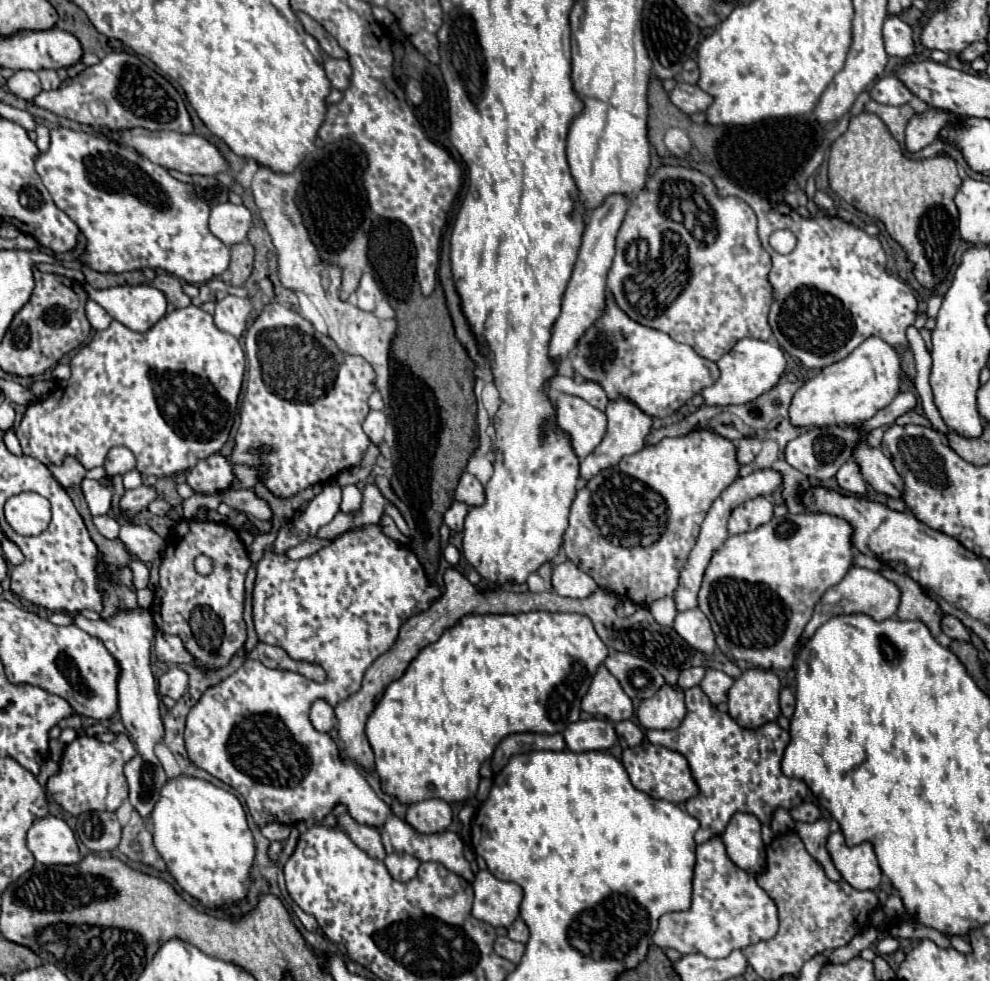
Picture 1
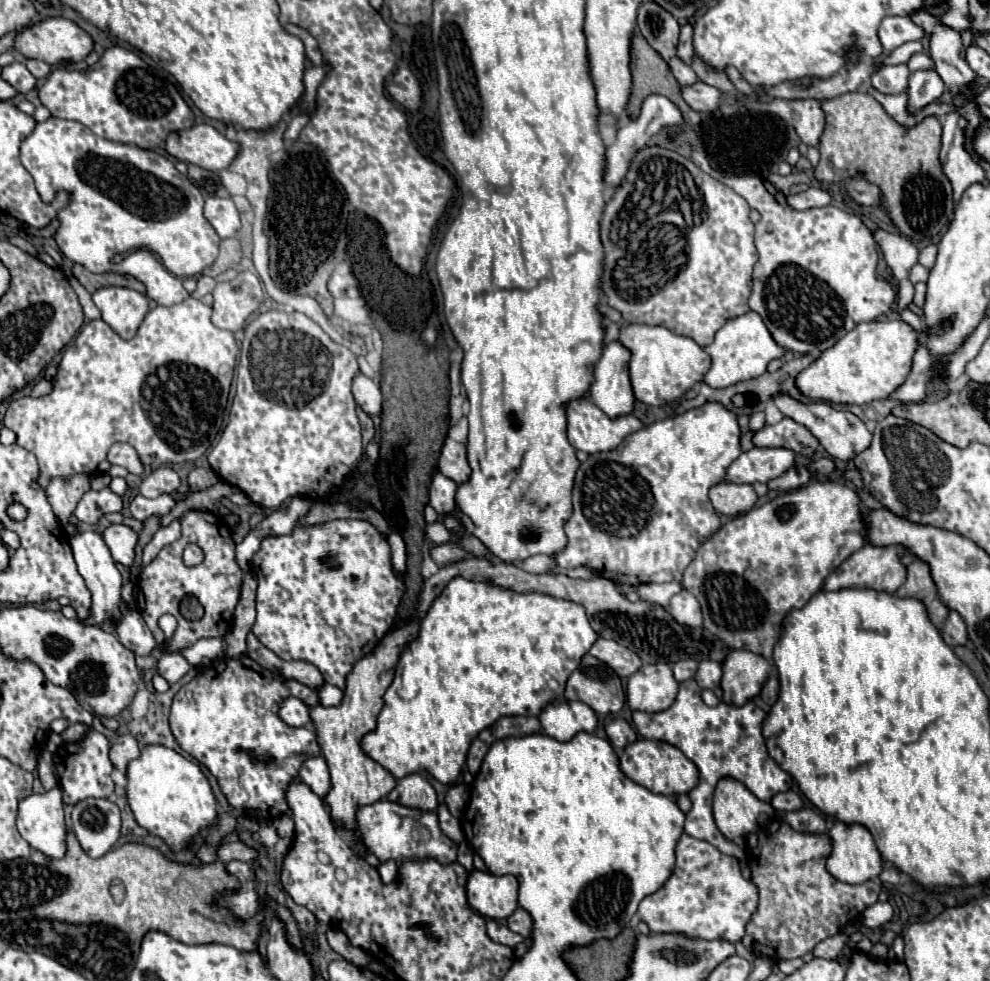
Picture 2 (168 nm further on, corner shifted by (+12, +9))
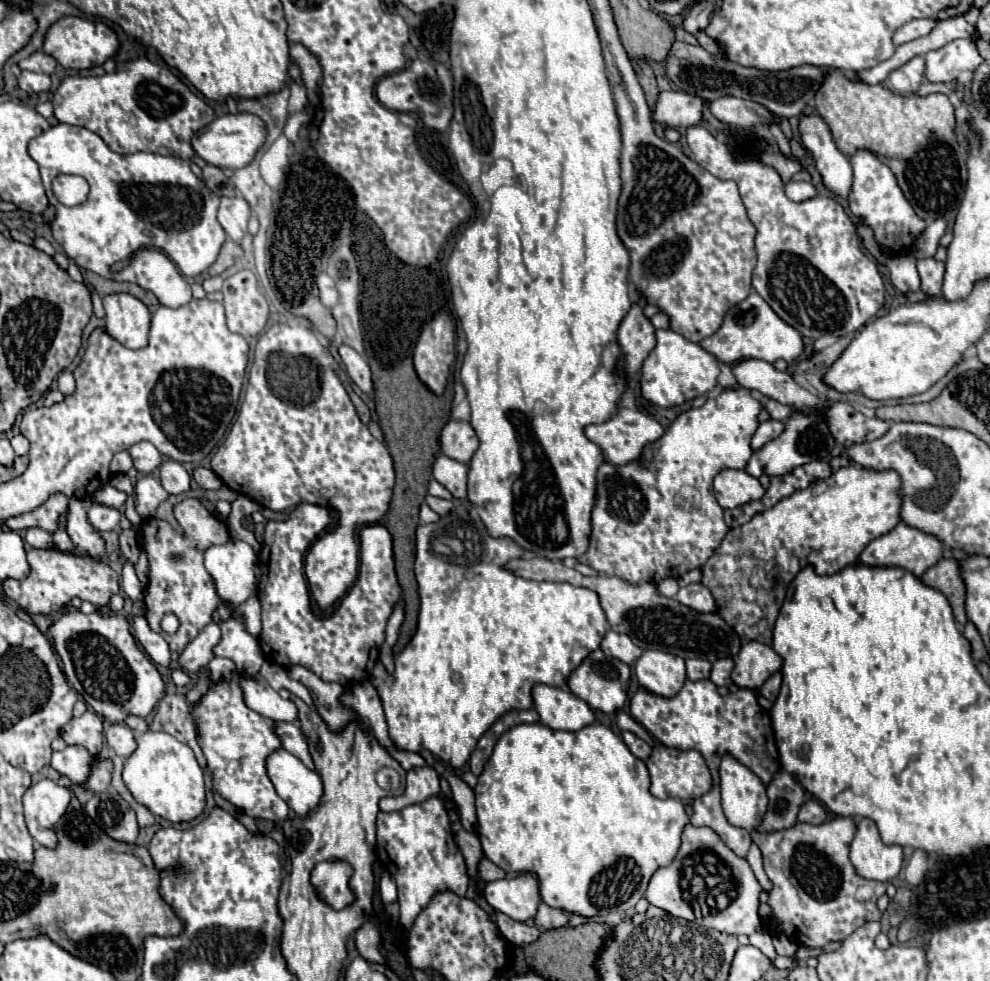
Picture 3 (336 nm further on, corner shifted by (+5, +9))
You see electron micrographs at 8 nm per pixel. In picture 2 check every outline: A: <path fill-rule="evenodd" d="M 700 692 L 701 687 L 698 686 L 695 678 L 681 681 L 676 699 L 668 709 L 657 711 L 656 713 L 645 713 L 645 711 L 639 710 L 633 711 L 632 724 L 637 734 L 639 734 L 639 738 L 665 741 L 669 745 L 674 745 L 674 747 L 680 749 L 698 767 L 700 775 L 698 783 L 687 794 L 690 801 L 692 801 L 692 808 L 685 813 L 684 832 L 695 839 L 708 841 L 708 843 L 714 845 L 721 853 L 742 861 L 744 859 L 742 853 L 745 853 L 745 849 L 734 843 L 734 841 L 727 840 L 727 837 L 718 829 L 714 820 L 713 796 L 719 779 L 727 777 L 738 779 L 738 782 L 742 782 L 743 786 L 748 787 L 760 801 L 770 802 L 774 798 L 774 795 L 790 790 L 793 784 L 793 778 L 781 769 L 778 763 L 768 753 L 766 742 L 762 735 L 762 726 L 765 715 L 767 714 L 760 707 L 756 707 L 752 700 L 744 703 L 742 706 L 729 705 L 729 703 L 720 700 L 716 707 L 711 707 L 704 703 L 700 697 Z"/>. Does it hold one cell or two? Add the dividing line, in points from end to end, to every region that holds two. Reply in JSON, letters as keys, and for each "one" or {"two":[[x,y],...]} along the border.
{"A":"one"}

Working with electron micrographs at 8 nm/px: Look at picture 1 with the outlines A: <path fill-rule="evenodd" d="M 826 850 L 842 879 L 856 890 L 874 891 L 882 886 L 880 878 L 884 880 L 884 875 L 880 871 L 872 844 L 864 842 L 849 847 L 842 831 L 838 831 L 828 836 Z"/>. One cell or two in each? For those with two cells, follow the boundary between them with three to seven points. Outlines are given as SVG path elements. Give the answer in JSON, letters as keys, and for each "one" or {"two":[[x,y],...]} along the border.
{"A":"one"}

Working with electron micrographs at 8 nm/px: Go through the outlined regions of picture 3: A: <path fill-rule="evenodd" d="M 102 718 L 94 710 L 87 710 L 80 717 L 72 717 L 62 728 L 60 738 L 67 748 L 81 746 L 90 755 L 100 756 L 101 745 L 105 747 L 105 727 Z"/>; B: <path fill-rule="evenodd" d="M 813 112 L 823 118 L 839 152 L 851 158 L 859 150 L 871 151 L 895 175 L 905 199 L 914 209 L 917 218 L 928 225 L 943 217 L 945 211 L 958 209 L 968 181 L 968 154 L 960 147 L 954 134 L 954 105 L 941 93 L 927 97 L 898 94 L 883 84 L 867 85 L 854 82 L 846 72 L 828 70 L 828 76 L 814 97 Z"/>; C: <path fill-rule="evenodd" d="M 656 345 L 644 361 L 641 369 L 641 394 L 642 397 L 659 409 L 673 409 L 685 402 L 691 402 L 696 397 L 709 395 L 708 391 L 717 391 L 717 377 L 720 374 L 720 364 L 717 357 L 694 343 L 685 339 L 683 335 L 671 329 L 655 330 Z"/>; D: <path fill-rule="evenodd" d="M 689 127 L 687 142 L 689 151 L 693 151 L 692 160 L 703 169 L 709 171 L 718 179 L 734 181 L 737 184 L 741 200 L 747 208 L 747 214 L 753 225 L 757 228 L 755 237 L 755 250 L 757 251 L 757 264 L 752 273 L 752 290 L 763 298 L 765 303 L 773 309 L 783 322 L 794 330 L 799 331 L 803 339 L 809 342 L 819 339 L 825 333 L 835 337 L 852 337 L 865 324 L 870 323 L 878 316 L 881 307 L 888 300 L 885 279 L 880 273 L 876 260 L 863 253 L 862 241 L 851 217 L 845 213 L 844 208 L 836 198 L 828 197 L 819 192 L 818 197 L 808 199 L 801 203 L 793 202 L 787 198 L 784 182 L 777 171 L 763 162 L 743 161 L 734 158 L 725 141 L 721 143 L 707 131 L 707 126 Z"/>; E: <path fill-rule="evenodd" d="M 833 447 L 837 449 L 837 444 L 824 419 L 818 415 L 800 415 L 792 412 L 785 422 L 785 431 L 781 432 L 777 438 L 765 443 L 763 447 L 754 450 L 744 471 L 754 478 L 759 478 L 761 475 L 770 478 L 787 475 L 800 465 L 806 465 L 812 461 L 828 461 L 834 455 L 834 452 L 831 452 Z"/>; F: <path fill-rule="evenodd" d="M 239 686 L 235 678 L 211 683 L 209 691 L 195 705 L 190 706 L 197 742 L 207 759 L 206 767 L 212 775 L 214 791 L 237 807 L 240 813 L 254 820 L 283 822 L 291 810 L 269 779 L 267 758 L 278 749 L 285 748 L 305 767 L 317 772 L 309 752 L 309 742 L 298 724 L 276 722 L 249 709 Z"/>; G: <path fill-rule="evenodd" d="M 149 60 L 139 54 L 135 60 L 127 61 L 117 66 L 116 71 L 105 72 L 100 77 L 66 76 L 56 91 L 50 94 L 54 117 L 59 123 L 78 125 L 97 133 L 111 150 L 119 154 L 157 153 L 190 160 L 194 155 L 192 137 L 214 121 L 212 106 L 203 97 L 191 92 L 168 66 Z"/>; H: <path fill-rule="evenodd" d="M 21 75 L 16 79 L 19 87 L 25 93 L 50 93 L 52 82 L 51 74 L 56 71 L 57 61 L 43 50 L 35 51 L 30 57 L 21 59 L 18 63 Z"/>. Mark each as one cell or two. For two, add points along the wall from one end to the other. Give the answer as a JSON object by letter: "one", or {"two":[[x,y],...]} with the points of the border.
{"A":"one","B":"one","C":"one","D":"one","E":"one","F":{"two":[[276,722],[276,733],[280,738],[282,747]]},"G":"one","H":{"two":[[22,70],[44,72],[49,76]]}}

